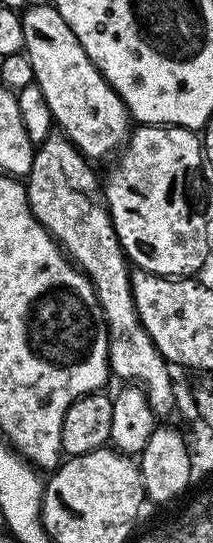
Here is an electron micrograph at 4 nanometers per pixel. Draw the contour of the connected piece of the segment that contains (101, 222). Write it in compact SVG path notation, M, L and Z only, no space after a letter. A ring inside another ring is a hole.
M61 131L51 132L50 137L37 145L32 158L32 170L24 178L28 202L32 214L42 223L44 230L58 243L70 258L71 264L90 279L94 287L96 298L102 307L102 313L106 319L106 328L110 331L110 370L115 377L119 376L122 382L129 382L146 393L150 408L155 417L162 418L175 411L173 386L175 379L170 376L171 365L156 350L152 338L148 338L148 330L140 322L136 314L136 302L132 298L132 286L130 285L131 265L126 259L126 253L122 251L118 235L114 229L114 223L110 217L110 211L106 209L103 189L100 187L100 176L94 173L95 165L82 151L62 135Z

